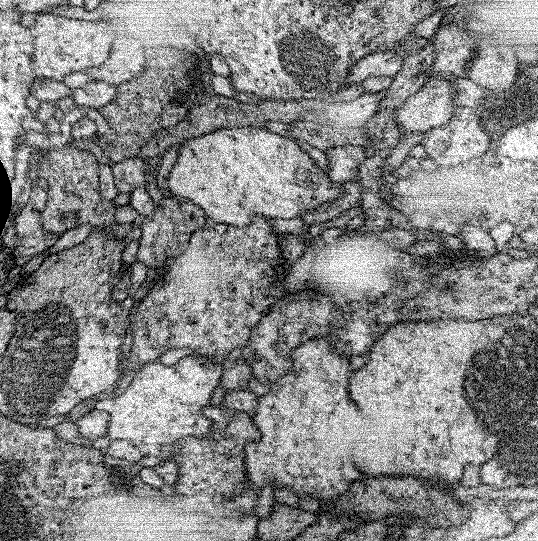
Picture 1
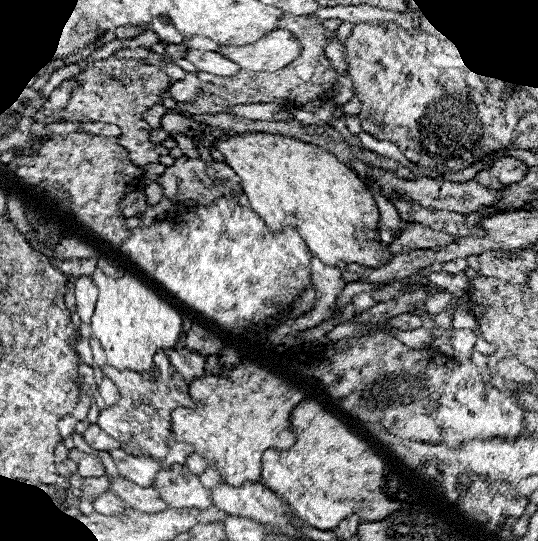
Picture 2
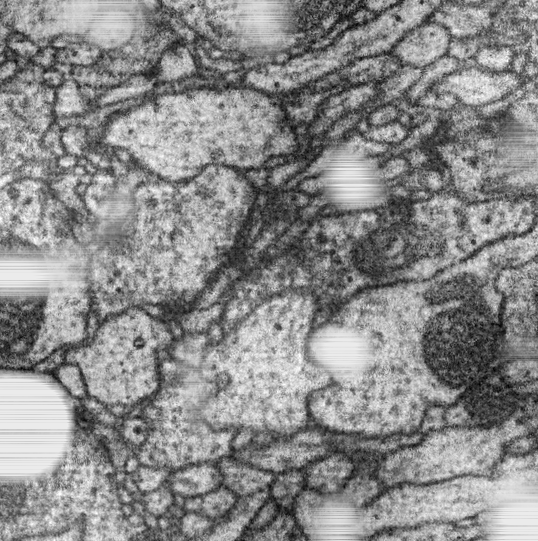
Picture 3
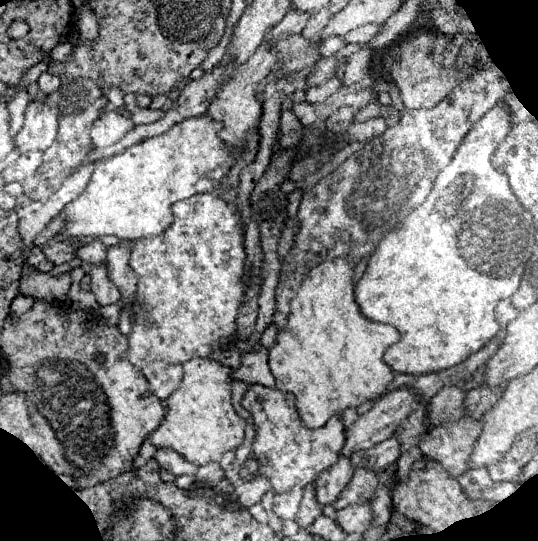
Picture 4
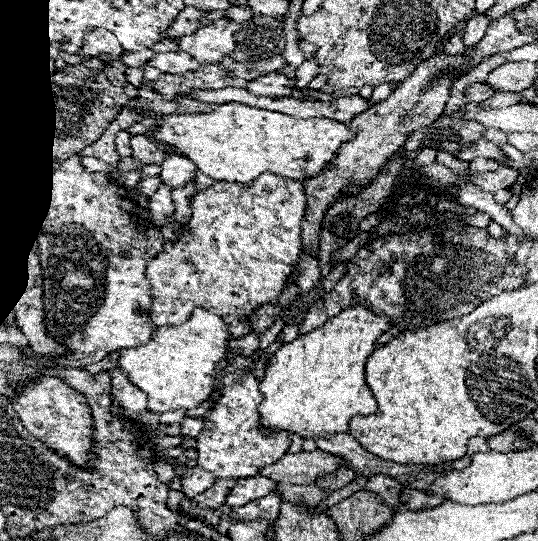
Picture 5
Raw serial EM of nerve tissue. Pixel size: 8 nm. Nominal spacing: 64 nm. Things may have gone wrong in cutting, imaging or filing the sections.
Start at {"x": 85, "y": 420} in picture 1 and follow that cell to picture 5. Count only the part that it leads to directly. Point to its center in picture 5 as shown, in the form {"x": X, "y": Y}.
{"x": 134, "y": 402}

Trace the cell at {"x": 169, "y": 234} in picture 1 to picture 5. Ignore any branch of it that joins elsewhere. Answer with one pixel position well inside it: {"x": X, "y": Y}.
{"x": 162, "y": 207}

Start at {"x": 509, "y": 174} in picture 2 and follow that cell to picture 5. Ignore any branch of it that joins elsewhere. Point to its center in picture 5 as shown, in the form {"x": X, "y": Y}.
{"x": 477, "y": 28}

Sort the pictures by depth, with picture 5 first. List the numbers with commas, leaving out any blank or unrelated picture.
5, 4, 3, 2, 1

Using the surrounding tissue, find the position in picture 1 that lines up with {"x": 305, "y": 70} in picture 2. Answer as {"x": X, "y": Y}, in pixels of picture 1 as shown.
{"x": 161, "y": 61}

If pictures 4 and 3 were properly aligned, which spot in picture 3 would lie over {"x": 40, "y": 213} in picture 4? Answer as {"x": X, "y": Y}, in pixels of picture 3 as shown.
{"x": 76, "y": 102}

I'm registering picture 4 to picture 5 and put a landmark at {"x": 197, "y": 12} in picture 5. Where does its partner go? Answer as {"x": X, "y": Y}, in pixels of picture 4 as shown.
{"x": 15, "y": 107}

